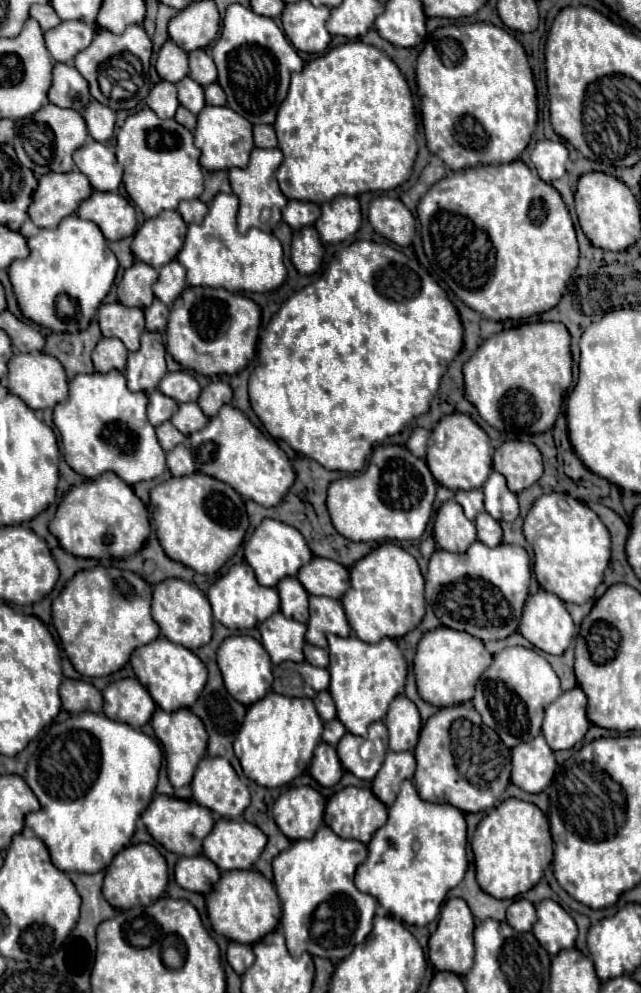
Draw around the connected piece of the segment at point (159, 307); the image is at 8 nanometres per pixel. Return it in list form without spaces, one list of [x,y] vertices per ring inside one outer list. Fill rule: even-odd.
[[[154,299],[152,305],[144,309],[144,313],[146,313],[146,329],[164,333],[166,319],[168,319],[168,307],[160,299]]]

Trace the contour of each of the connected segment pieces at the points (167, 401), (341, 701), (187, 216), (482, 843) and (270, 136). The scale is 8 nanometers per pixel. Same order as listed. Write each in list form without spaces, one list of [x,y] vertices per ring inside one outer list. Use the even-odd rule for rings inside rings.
[[[154,391],[148,403],[148,419],[154,427],[158,427],[160,423],[168,421],[176,409],[178,409],[178,403],[174,403],[174,399],[162,395],[160,391]]]
[[[328,635],[328,651],[328,671],[332,675],[330,693],[338,709],[338,719],[350,733],[366,737],[368,725],[384,719],[392,699],[404,693],[406,659],[390,637],[384,637],[378,643],[366,643],[356,635]]]
[[[190,199],[190,201],[182,201],[178,205],[178,213],[182,215],[182,219],[186,223],[202,223],[202,219],[206,217],[208,205],[202,203],[200,199]]]
[[[506,799],[478,823],[472,849],[480,887],[496,899],[514,899],[530,891],[552,863],[550,823],[534,803]]]
[[[266,123],[254,125],[254,143],[258,147],[266,147],[266,149],[276,147],[278,145],[278,139],[274,135],[274,127],[272,125],[266,125]]]

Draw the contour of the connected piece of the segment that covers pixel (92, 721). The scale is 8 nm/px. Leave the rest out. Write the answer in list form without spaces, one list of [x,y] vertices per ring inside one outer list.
[[[82,711],[70,715],[62,723],[50,725],[42,731],[38,749],[28,761],[26,783],[40,801],[40,811],[26,815],[26,825],[46,843],[52,863],[62,871],[96,873],[110,865],[114,855],[130,845],[140,813],[148,807],[158,771],[162,765],[160,745],[146,733],[128,723],[112,721],[104,713]]]

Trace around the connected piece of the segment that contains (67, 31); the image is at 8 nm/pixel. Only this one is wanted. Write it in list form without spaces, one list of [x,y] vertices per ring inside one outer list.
[[[62,21],[44,33],[46,47],[58,63],[72,63],[72,57],[92,43],[92,37],[94,29],[78,21]]]

